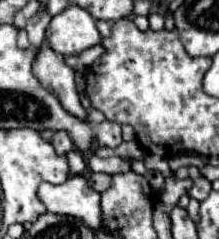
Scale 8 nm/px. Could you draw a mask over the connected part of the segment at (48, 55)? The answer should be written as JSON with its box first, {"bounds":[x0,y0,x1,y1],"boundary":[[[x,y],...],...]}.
{"bounds":[34,45,88,121],"boundary":[[[46,45],[36,51],[36,63],[34,63],[34,75],[40,79],[50,93],[54,93],[60,101],[60,105],[80,121],[88,121],[88,111],[82,107],[74,83],[74,71],[64,63],[62,57],[56,57],[52,49]]]}

